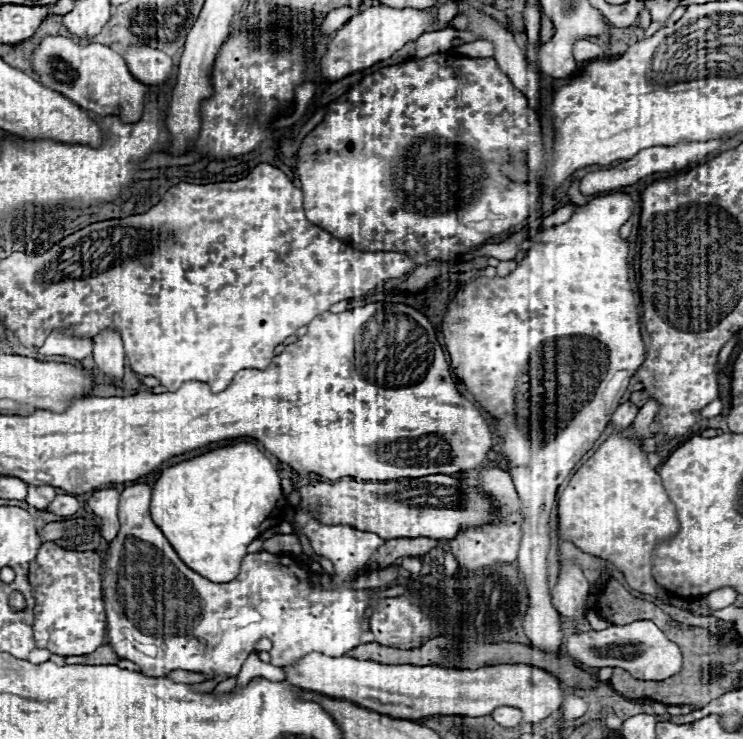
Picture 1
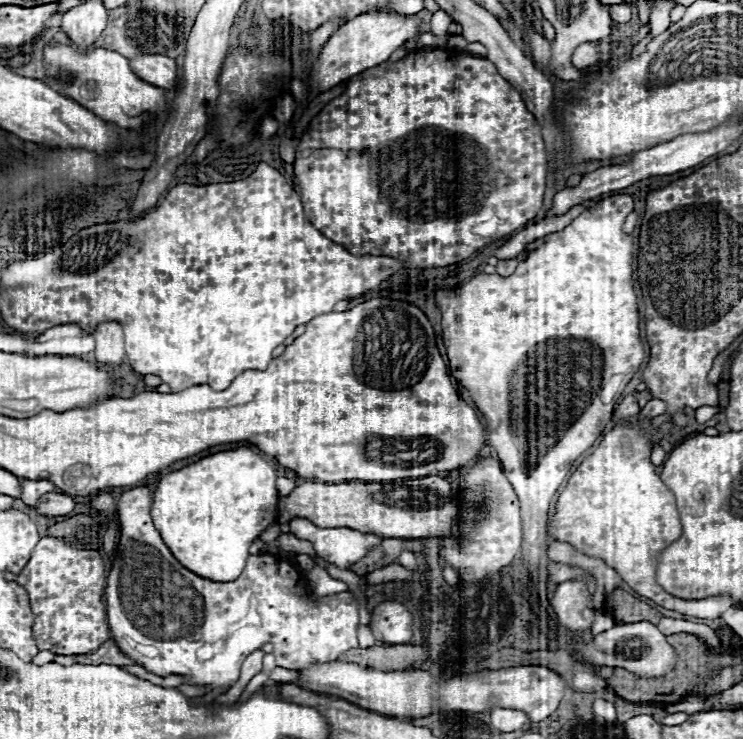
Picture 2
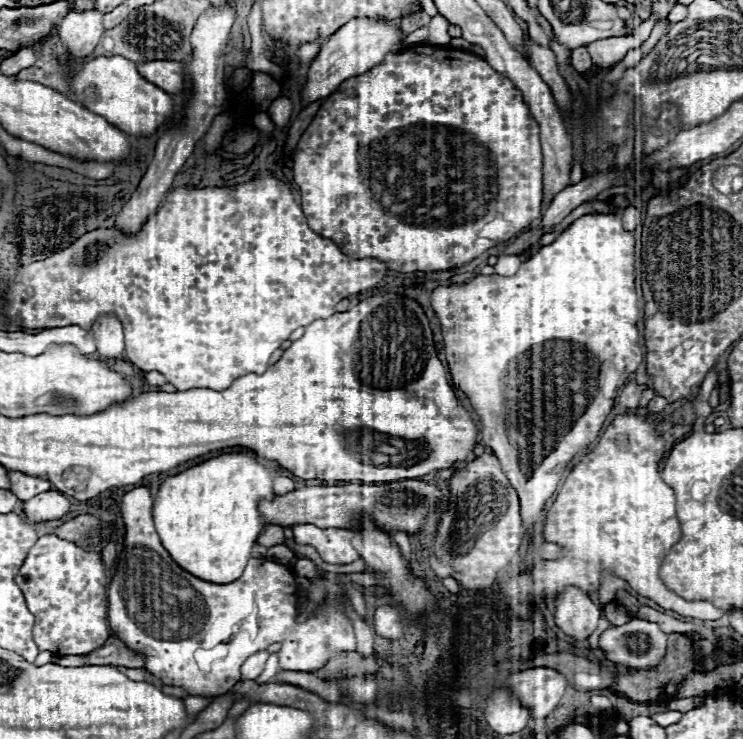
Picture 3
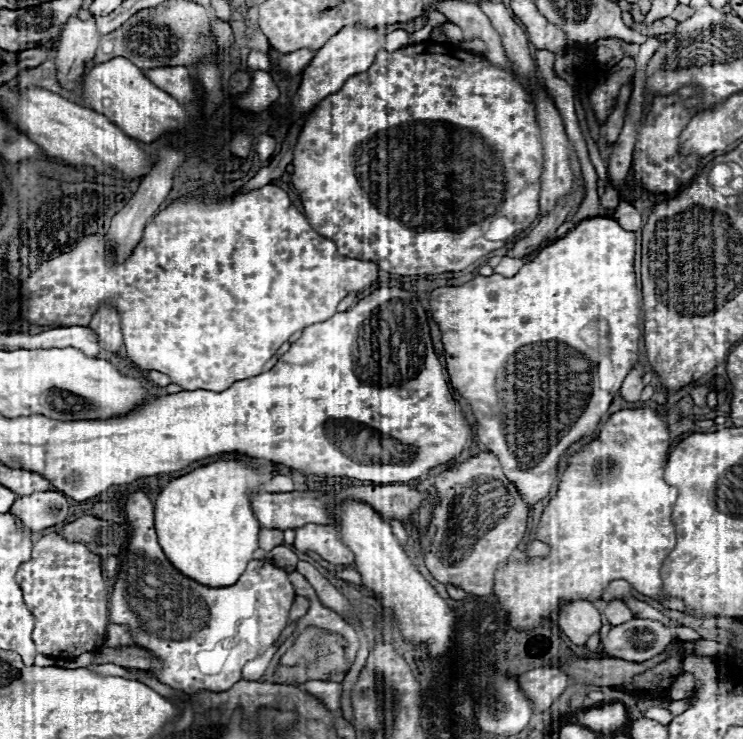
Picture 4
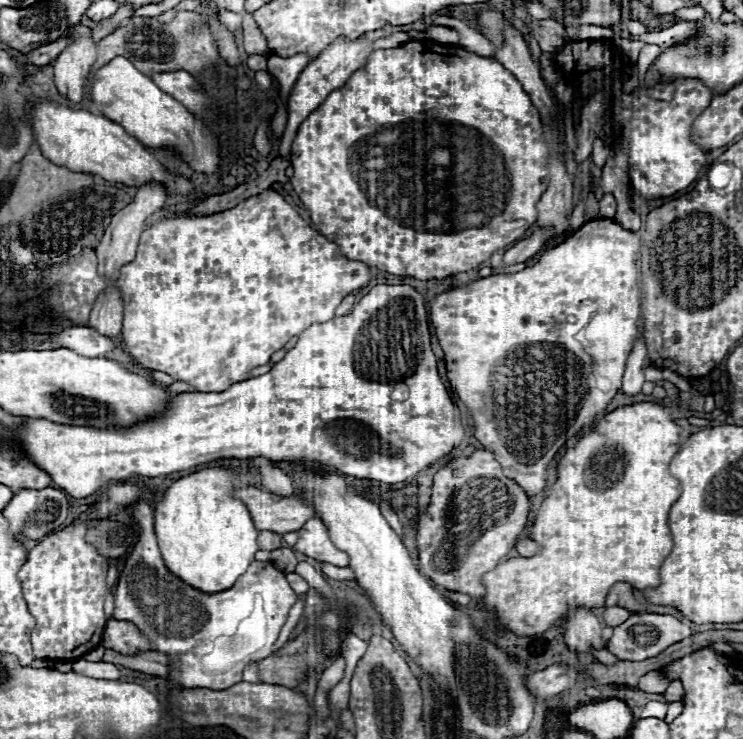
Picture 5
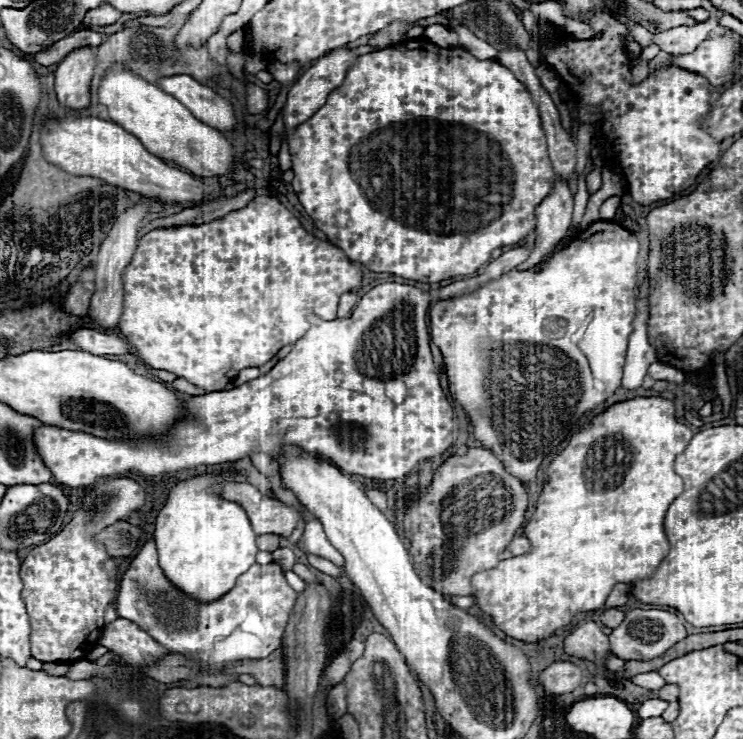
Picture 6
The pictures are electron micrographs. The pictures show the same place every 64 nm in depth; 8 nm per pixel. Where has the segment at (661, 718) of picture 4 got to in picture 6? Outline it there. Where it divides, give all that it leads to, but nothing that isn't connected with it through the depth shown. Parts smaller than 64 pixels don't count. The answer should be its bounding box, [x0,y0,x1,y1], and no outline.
[638,698,668,720]

